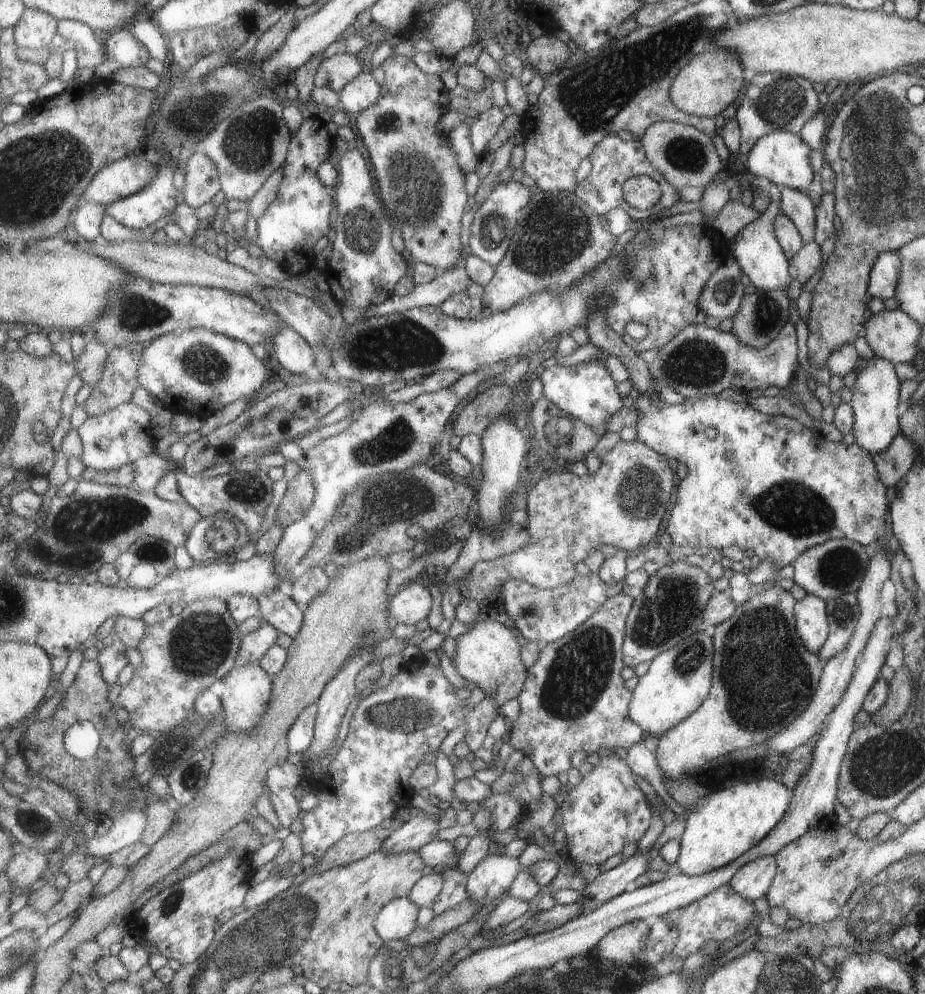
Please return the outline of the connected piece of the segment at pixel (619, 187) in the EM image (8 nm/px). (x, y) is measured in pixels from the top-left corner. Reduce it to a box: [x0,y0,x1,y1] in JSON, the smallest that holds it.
[575,134,683,222]

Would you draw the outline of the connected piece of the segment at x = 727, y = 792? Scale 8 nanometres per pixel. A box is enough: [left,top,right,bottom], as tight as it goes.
[677,780,793,876]

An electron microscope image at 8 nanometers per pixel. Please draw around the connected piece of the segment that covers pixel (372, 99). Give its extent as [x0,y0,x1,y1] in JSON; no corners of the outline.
[337,62,383,114]

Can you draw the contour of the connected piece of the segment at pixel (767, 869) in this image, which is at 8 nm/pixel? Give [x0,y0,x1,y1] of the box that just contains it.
[729,856,779,902]

